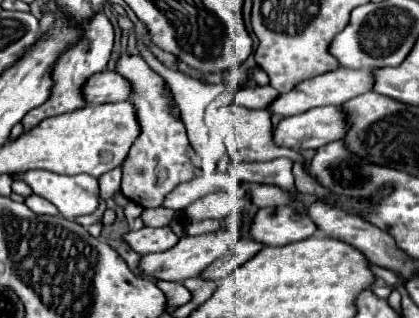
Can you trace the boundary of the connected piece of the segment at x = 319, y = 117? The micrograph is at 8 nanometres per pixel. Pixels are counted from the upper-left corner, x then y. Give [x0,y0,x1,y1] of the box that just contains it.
[272,106,346,150]

